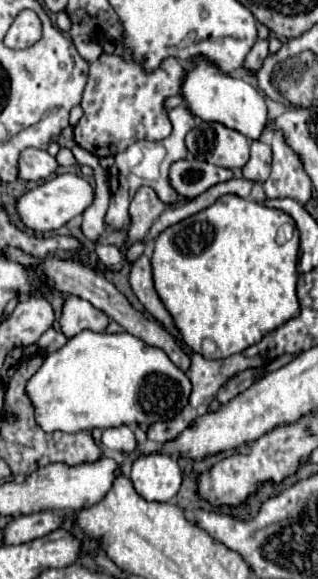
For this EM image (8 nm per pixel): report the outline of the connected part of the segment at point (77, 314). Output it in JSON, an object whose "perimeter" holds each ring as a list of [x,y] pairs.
{"perimeter":[[[67,295],[63,299],[63,313],[59,323],[65,337],[73,337],[85,329],[91,329],[97,333],[105,331],[109,317],[97,307],[93,307],[89,301],[83,301],[81,297],[75,297],[75,295]]]}

